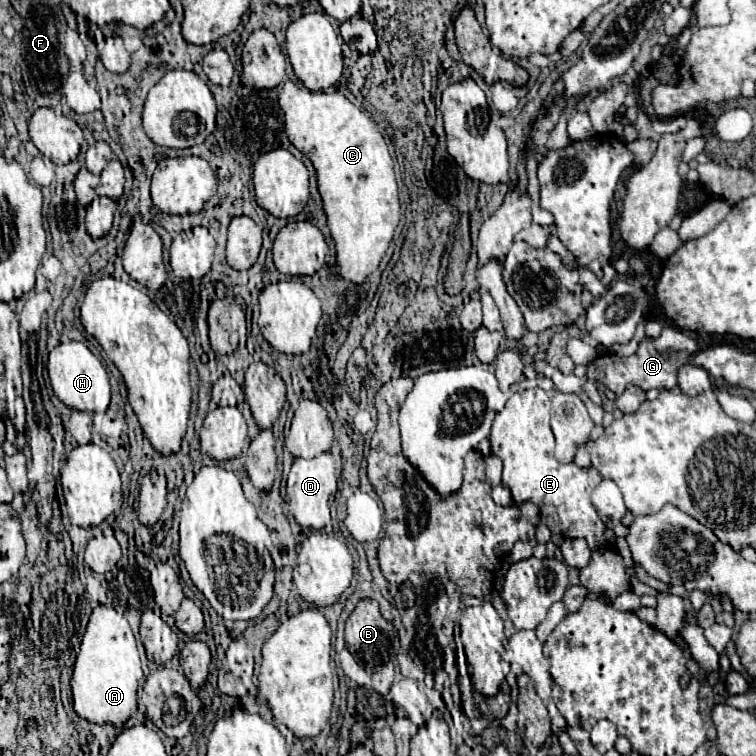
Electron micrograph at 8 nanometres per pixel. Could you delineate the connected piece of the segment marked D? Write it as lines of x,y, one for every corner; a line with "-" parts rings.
322,453
314,459
294,459
292,469
288,473
286,501
288,501
288,511
302,527
320,531
326,525
330,525
330,497
336,495
338,477
340,473
330,453

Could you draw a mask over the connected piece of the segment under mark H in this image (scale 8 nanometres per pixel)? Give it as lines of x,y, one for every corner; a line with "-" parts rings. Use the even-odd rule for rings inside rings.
62,341
58,347
50,351
48,359
48,375
54,395
68,407
78,411
90,411
90,413
104,413
110,405
112,387
108,381
108,373
98,357
92,355
92,351
78,341

